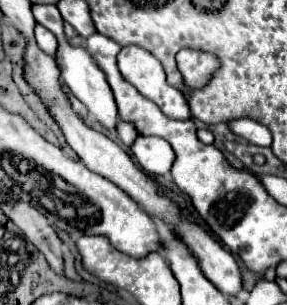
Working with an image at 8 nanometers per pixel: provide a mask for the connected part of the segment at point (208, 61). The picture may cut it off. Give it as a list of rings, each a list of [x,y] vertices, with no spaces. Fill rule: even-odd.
[[[181,49],[177,53],[177,69],[181,71],[185,85],[189,87],[203,87],[217,67],[219,61],[213,55],[191,49]]]

